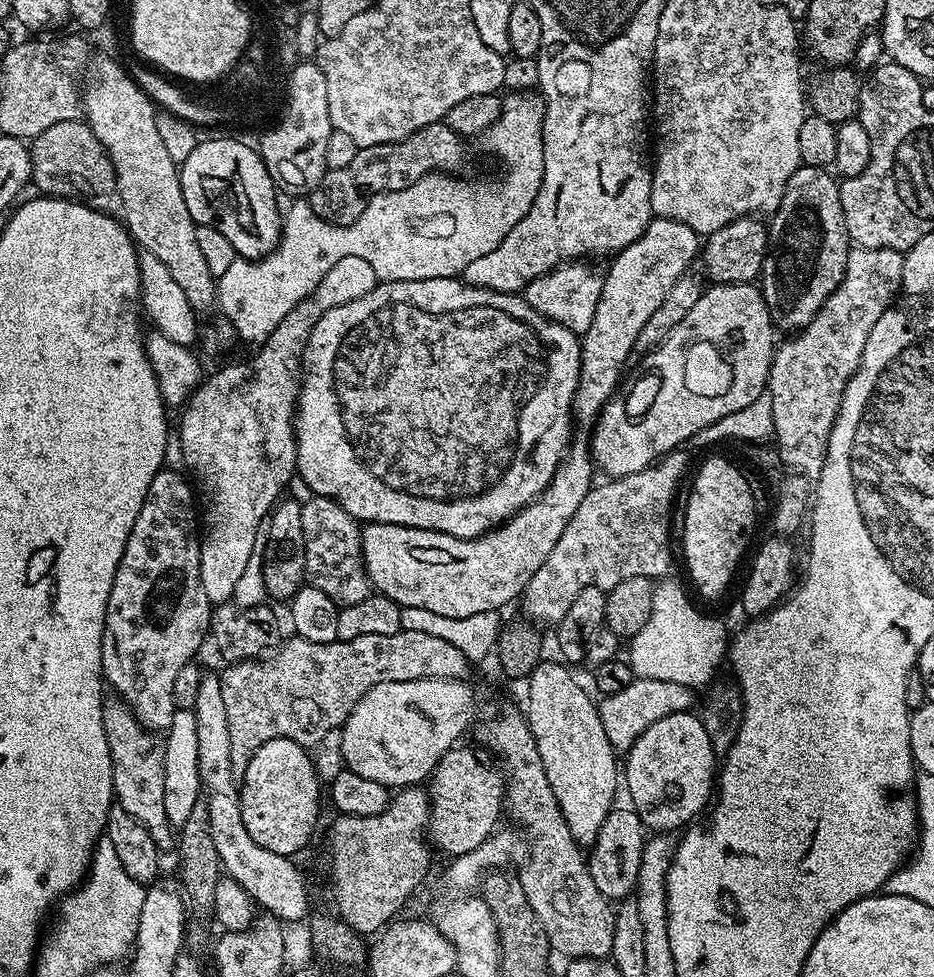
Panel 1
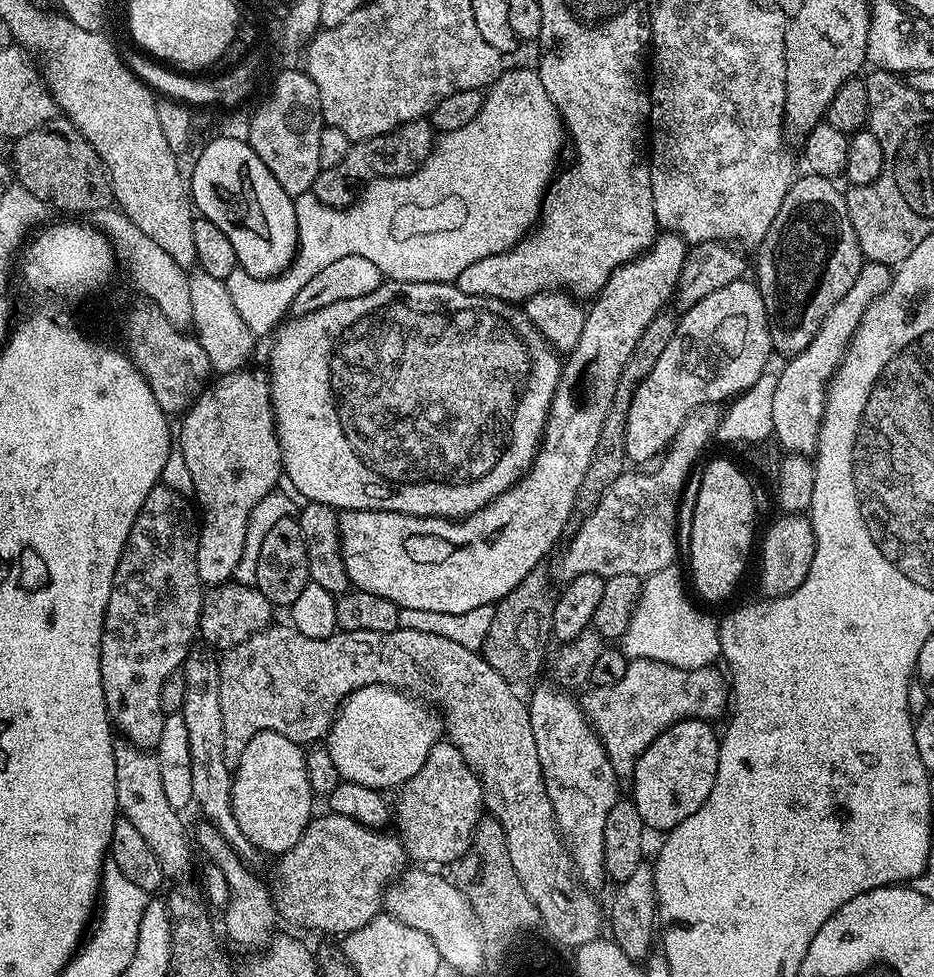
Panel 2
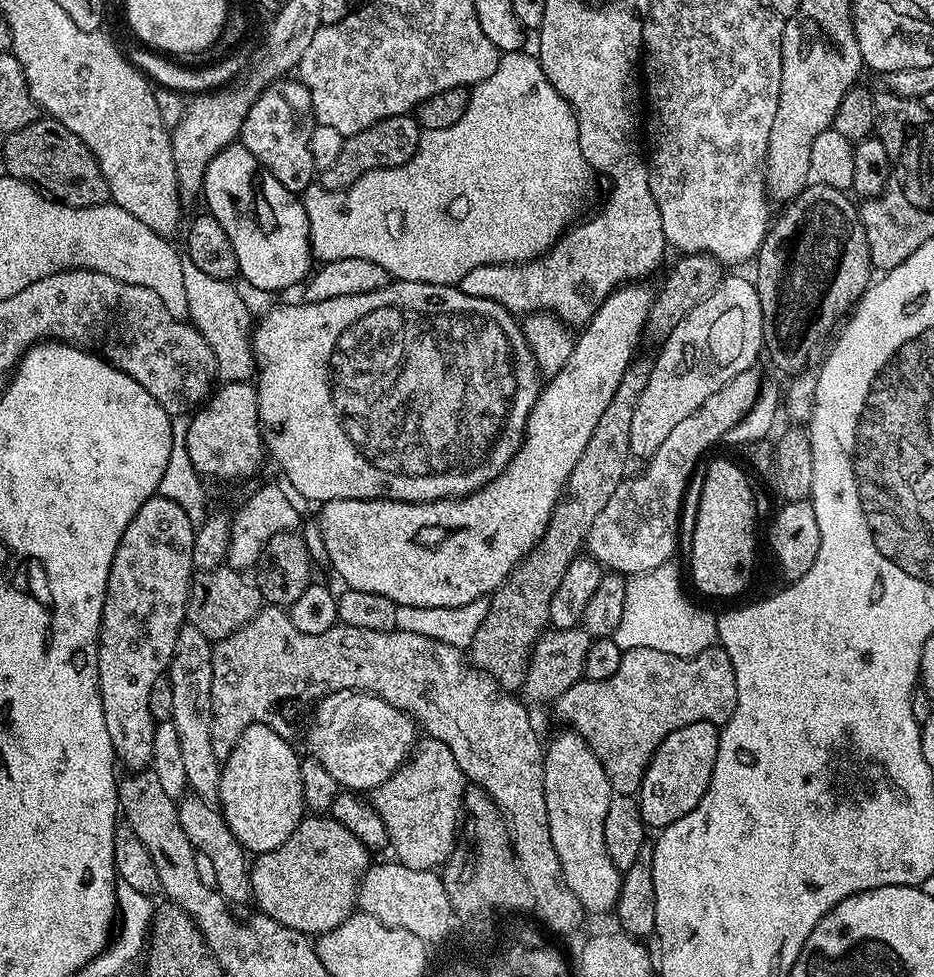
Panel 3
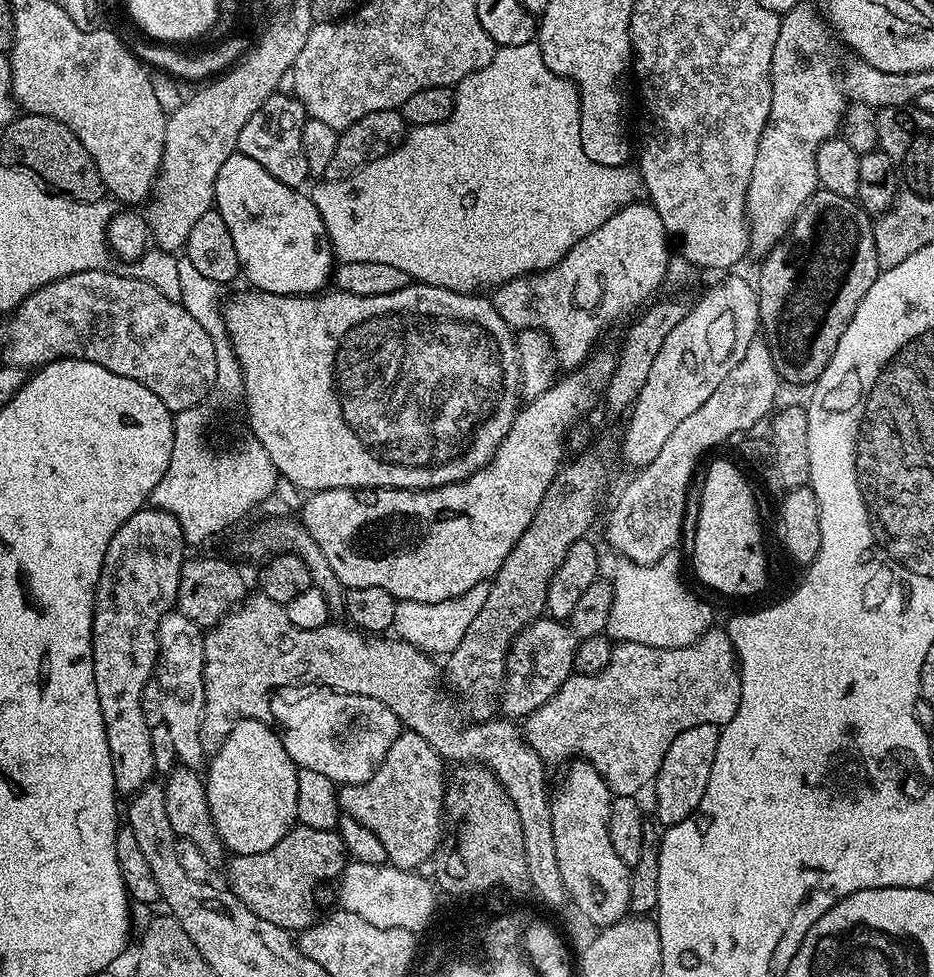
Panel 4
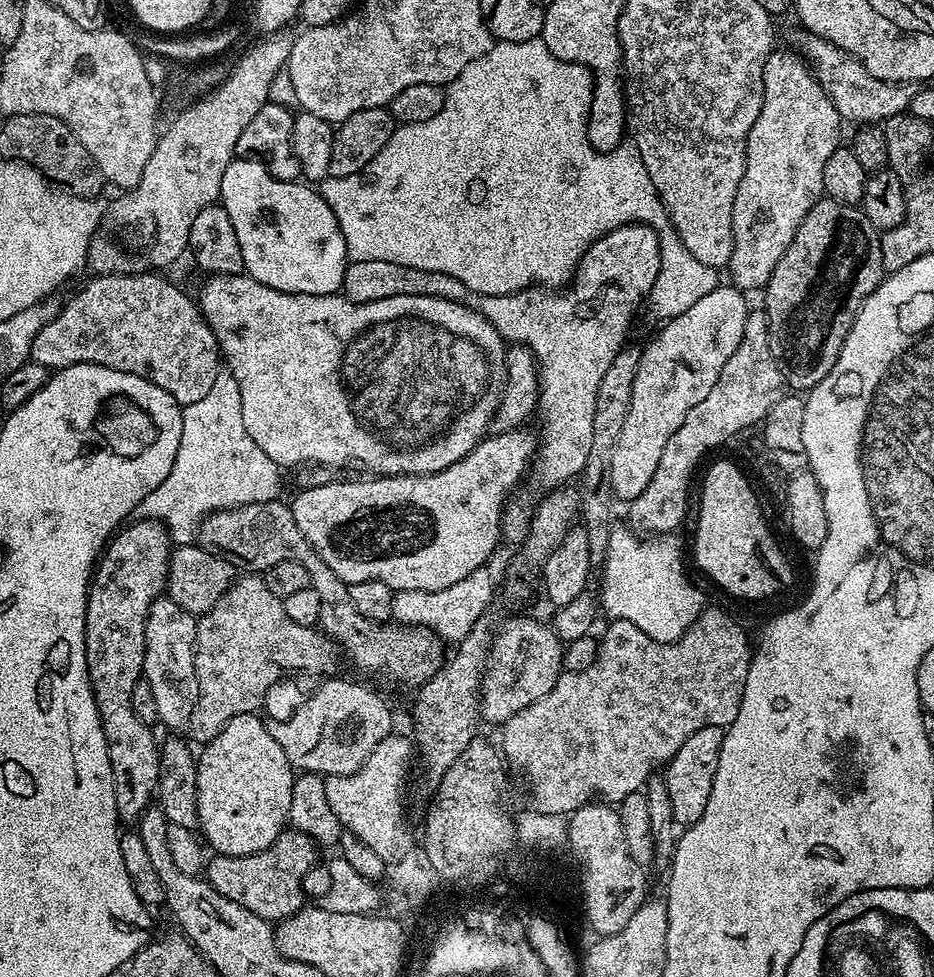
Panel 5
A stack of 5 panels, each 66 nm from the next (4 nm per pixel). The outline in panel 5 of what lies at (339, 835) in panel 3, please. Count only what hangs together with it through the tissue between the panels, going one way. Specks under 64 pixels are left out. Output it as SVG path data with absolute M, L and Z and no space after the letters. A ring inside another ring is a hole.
M285 830L274 838L266 850L249 856L213 855L206 864L206 879L218 894L246 906L258 918L269 922L279 922L290 918L305 907L304 879L318 863L318 845L306 834L295 830Z

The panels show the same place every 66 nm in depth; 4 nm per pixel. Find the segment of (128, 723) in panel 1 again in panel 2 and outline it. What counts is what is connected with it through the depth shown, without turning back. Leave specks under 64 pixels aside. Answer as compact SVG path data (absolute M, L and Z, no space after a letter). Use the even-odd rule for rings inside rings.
M120 738L114 743L114 782L116 783L116 806L119 815L131 822L142 833L142 838L150 850L158 857L158 866L162 866L165 877L172 882L180 882L192 868L194 844L190 832L184 829L181 813L170 806L166 798L164 775L155 755L151 751L139 748L129 740Z

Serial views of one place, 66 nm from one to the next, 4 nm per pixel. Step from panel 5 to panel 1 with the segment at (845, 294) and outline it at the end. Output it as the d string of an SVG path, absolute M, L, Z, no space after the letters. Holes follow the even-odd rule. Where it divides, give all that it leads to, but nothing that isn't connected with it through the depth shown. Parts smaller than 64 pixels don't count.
M797 168L786 182L782 202L771 213L768 253L758 281L770 318L779 331L781 328L784 334L795 334L818 314L846 274L849 251L837 177L827 168Z

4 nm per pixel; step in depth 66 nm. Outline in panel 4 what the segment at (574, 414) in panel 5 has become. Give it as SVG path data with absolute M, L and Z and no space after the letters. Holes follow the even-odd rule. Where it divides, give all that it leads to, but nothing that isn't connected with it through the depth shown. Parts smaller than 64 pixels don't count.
M650 202L628 204L615 212L605 224L598 226L594 234L586 234L586 238L579 240L553 268L547 268L545 272L533 272L531 276L519 276L501 284L491 293L490 299L494 310L502 314L509 328L537 328L546 333L552 339L557 361L563 367L565 364L565 369L576 370L592 355L597 347L596 339L611 324L643 309L653 299L651 296L663 286L664 279L669 279L668 248L670 252L670 241L655 206Z

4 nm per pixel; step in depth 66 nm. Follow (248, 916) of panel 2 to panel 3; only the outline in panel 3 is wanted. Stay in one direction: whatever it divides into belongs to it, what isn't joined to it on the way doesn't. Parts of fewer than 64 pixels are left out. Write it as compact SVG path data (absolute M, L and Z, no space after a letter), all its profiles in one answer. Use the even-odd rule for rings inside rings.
M188 794L177 803L178 822L182 822L182 830L186 838L190 838L192 847L197 852L206 854L214 865L216 888L227 898L229 905L244 904L253 899L252 873L250 871L250 860L246 855L246 849L234 838L230 826L226 826L224 814L215 803L204 800L195 794Z

